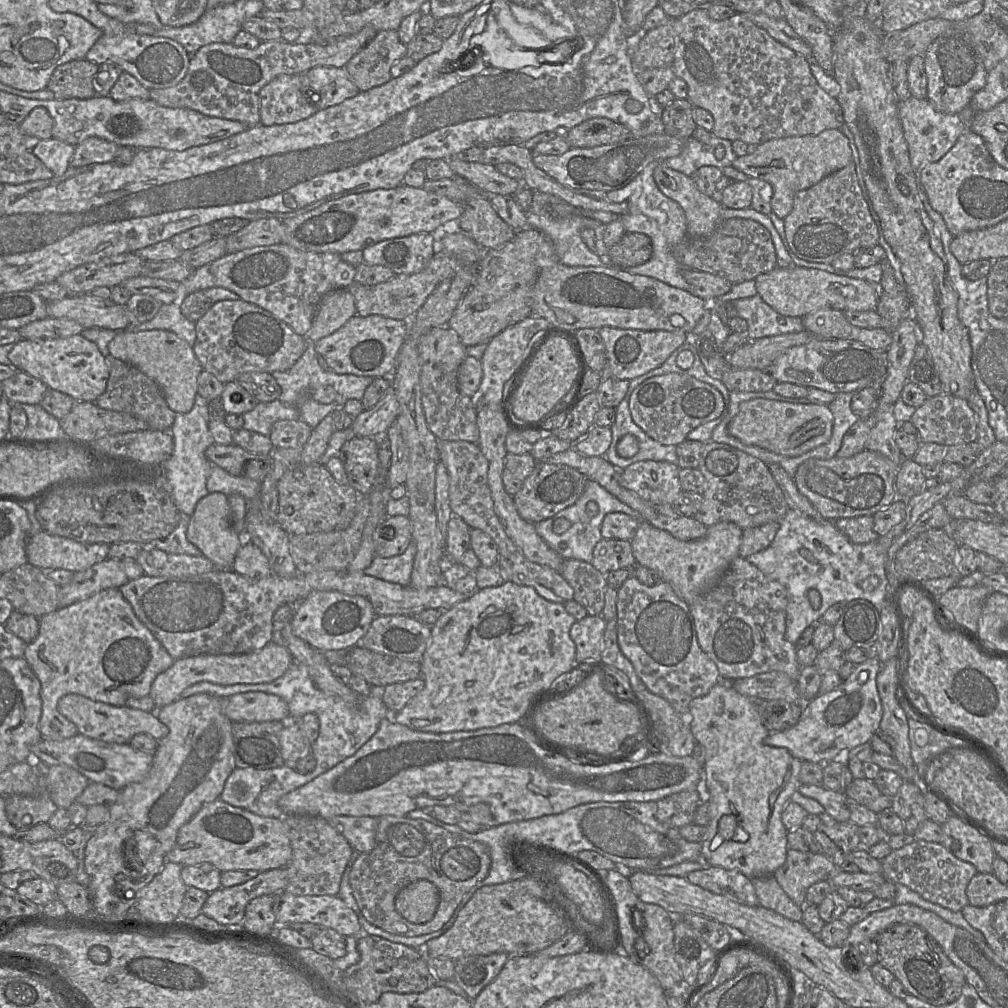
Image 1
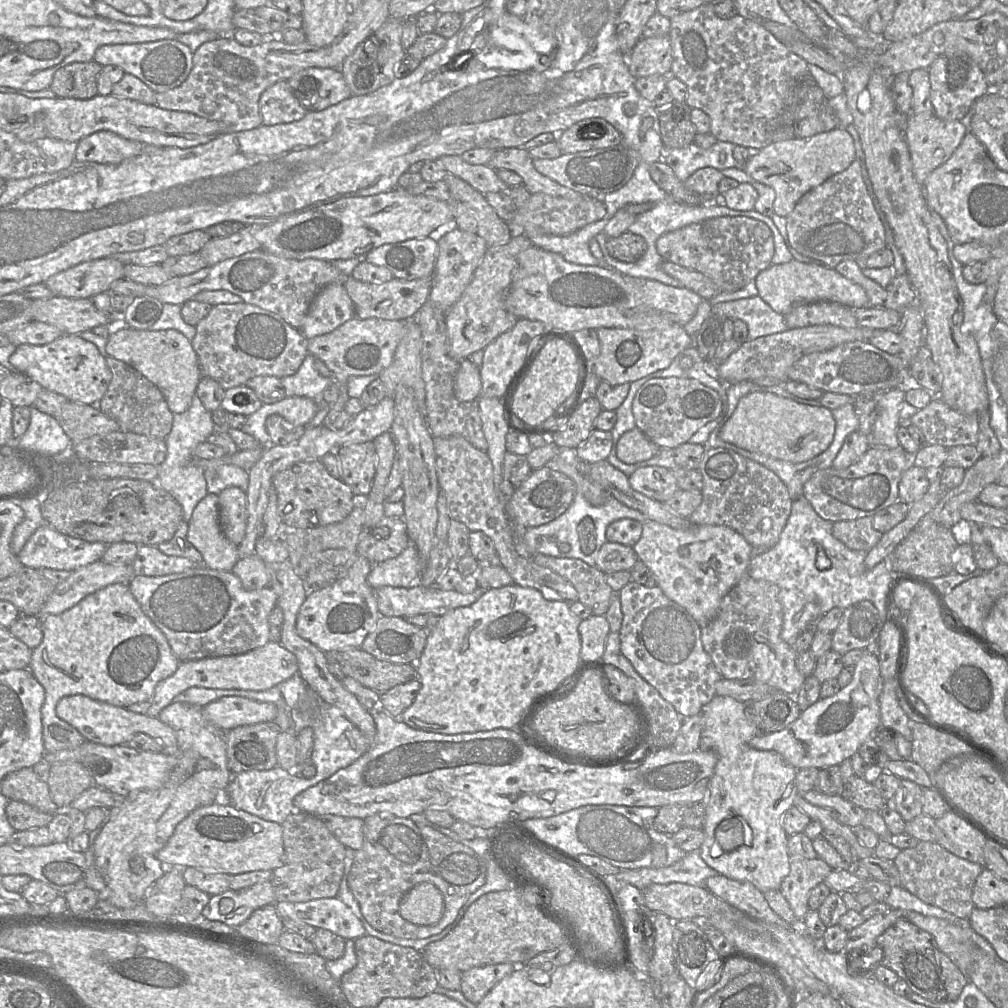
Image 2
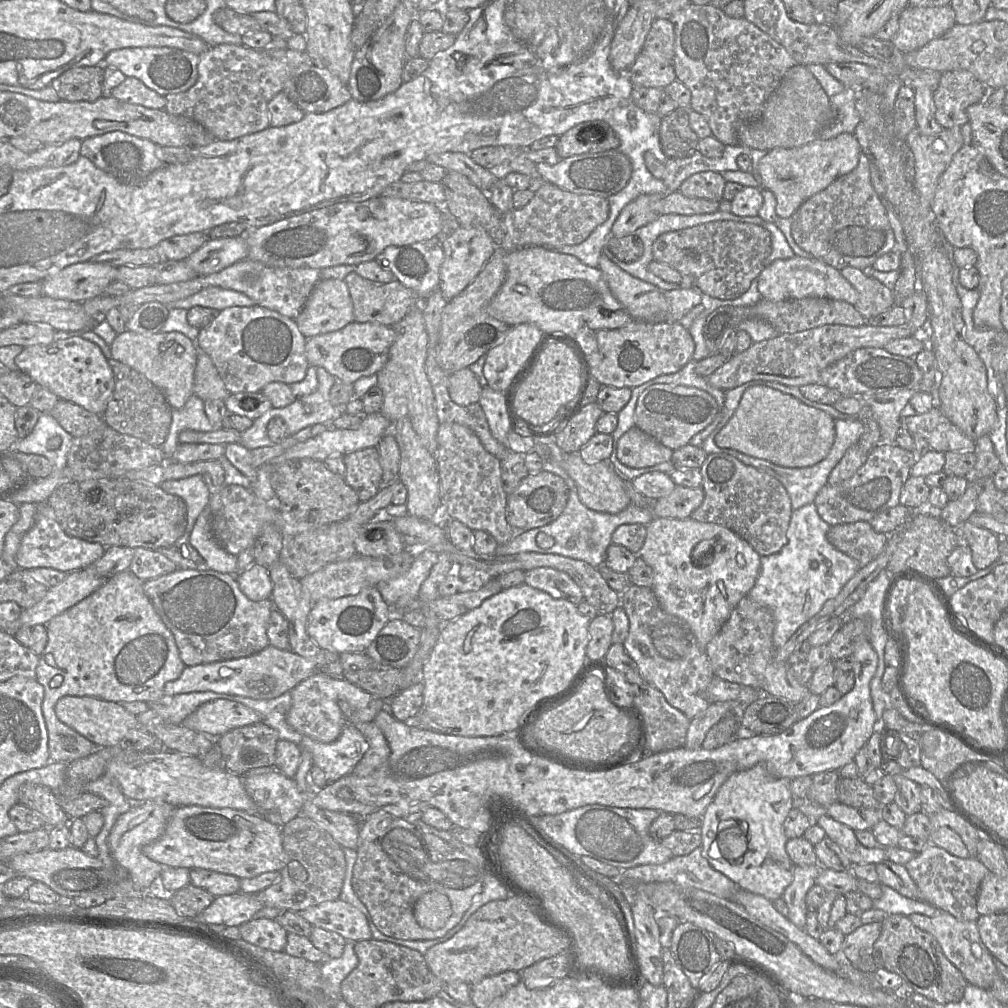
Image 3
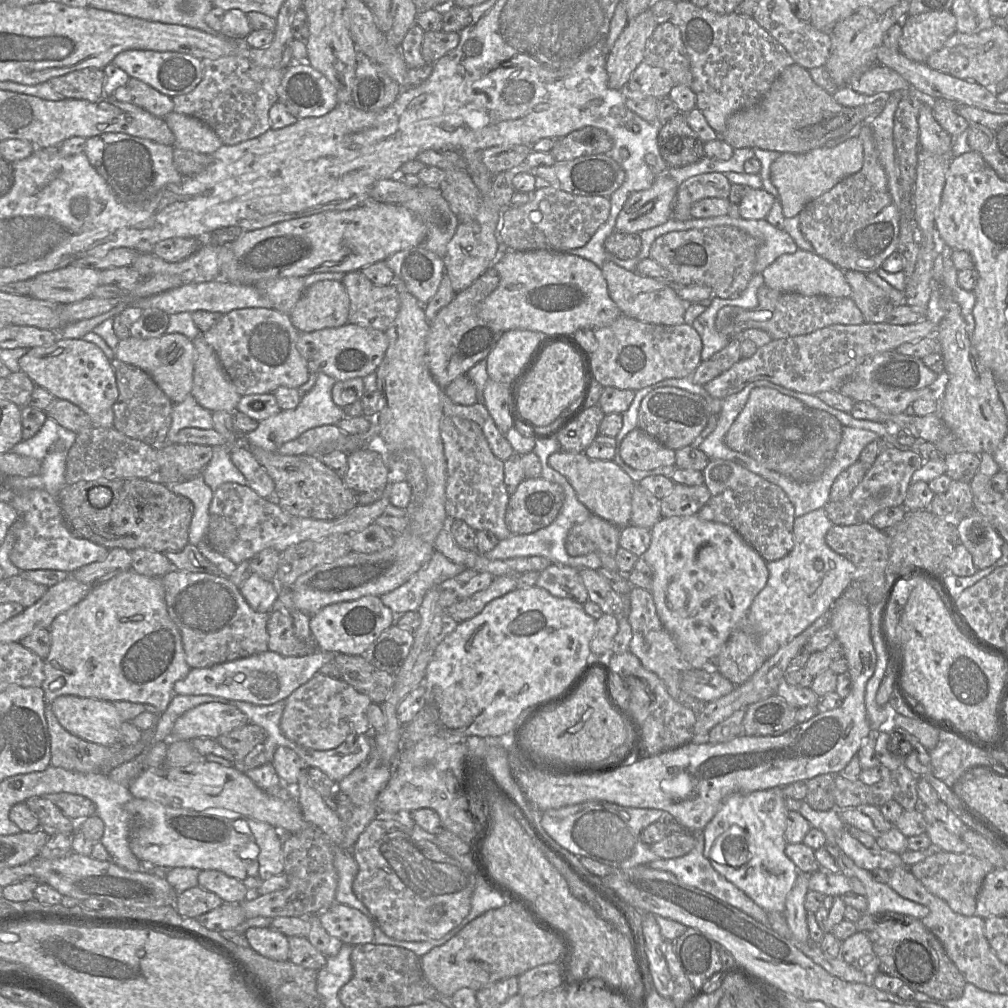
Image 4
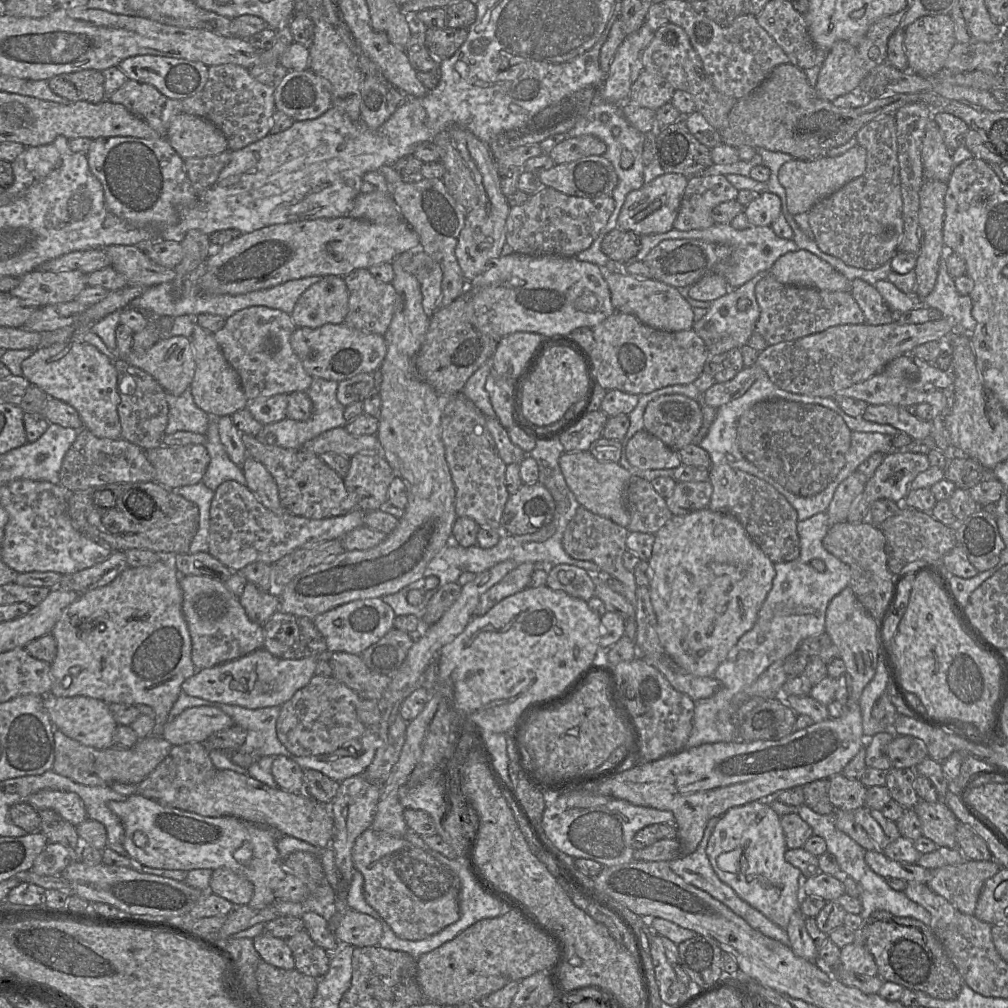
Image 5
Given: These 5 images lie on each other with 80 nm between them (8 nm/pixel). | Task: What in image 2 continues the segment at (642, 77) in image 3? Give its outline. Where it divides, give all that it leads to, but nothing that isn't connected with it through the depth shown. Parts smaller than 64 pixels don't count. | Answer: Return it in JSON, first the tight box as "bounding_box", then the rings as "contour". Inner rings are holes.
{"bounding_box":[628,36,673,78],"contour":[[[667,36],[642,37],[628,55],[628,67],[635,78],[671,75],[673,50]]]}

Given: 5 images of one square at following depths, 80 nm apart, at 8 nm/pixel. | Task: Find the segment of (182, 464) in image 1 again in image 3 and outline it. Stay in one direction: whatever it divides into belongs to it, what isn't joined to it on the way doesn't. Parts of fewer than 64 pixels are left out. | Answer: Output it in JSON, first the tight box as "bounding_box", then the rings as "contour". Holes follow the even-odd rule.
{"bounding_box":[160,395,215,533],"contour":[[[192,395],[180,409],[172,409],[172,421],[167,438],[162,446],[166,460],[171,459],[179,445],[178,436],[183,430],[211,432],[215,426],[205,412],[204,401]],[[201,474],[181,479],[166,480],[160,484],[161,488],[181,497],[187,507],[186,533],[191,532],[198,515],[206,508],[210,501],[210,492]]]}

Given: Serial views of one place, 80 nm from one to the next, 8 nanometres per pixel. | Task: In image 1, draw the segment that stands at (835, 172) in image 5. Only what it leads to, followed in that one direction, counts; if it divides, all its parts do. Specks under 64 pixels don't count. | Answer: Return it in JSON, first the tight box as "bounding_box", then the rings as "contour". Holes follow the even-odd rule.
{"bounding_box":[732,129,852,219],"contour":[[[827,129],[817,135],[775,138],[756,147],[755,151],[736,157],[732,166],[749,177],[768,182],[773,189],[771,209],[784,219],[792,210],[795,194],[852,162],[848,139],[840,129]]]}

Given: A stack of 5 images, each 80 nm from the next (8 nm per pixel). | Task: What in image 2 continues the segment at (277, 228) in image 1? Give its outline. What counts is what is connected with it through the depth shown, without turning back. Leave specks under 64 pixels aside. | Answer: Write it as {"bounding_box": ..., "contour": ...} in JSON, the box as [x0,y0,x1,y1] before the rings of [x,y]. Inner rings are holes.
{"bounding_box":[198,225,265,266],"contour":[[[245,225],[231,236],[221,239],[210,239],[198,253],[206,261],[207,266],[215,265],[229,258],[259,250],[261,244],[255,237],[257,228],[265,225]]]}

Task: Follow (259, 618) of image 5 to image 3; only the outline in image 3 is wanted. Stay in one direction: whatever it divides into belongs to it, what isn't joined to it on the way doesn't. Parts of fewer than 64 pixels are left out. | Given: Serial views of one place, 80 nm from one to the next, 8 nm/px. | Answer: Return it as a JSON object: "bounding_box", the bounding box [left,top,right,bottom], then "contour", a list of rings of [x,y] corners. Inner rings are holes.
{"bounding_box":[237,563,273,601],"contour":[[[253,563],[243,572],[237,574],[240,590],[252,601],[271,598],[273,583],[268,568]]]}

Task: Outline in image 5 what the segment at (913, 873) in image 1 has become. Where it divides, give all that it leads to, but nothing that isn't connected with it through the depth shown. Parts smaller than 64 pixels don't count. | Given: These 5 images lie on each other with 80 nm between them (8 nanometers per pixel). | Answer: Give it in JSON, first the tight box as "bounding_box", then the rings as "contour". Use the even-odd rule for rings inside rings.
{"bounding_box":[927,860,1000,915],"contour":[[[966,860],[959,865],[945,865],[930,870],[927,886],[946,899],[961,913],[974,915],[985,882],[1000,869],[992,860]]]}

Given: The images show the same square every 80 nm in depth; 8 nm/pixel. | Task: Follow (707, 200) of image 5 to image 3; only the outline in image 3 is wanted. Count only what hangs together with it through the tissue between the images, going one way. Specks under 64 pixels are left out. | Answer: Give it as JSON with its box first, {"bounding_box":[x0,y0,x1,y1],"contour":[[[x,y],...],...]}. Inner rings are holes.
{"bounding_box":[677,171,726,201],"contour":[[[705,171],[687,178],[677,191],[689,198],[720,201],[723,199],[725,184],[726,180],[721,173]]]}

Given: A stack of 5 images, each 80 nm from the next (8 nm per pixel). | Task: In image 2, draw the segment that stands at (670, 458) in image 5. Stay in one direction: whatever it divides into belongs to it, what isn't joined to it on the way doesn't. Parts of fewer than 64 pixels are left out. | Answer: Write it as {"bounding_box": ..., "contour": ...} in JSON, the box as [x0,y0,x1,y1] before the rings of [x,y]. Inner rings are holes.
{"bounding_box":[617,427,660,464],"contour":[[[638,427],[621,435],[617,443],[617,457],[626,464],[635,464],[654,457],[660,447]]]}

